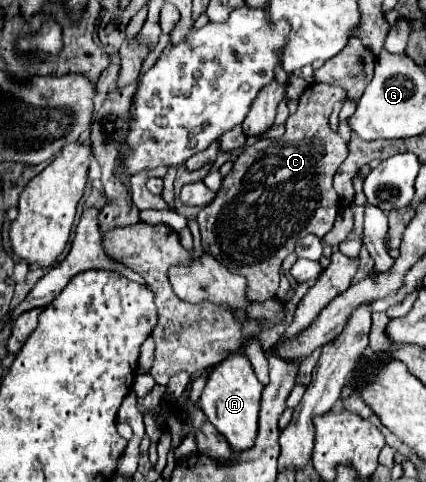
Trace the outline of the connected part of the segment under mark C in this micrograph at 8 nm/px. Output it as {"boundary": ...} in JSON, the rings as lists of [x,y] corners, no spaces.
{"boundary":[[[312,84],[308,90],[304,90],[298,110],[286,120],[284,136],[278,140],[258,140],[246,148],[236,158],[232,172],[222,180],[222,188],[216,200],[198,212],[202,248],[212,252],[212,256],[228,266],[228,270],[248,280],[248,302],[266,302],[268,298],[274,298],[280,282],[280,264],[290,252],[294,252],[296,242],[306,234],[324,238],[336,220],[340,202],[332,186],[332,178],[348,156],[348,144],[340,138],[340,134],[330,130],[328,118],[334,104],[342,100],[346,100],[344,90],[330,84]]]}

